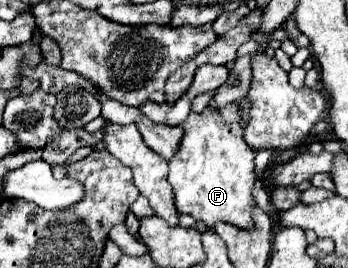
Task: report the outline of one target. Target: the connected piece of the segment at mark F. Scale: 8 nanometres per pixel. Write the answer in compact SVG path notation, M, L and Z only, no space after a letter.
M240 101L226 105L222 111L204 109L202 113L190 113L182 123L184 139L178 153L170 159L168 183L174 189L176 209L186 215L192 215L196 221L202 221L208 229L216 223L230 223L238 229L252 231L252 211L256 209L254 201L254 157L242 137L242 127L238 119L242 117Z

